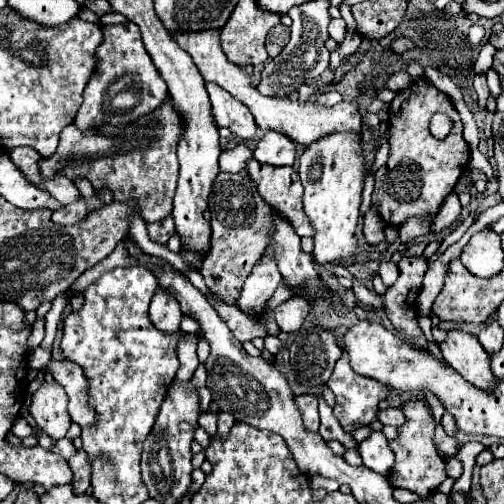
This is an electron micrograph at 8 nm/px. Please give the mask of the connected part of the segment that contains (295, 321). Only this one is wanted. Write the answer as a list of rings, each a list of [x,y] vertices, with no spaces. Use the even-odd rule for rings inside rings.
[[[291,297],[289,301],[281,303],[273,313],[275,313],[275,321],[281,327],[281,331],[293,333],[303,325],[309,313],[309,303],[301,297]]]

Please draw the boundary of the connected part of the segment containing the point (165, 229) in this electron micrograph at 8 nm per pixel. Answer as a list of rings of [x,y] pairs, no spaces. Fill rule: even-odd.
[[[171,215],[159,223],[147,223],[147,231],[149,231],[149,237],[155,241],[155,243],[167,243],[169,237],[175,233],[175,225],[173,225],[173,219]]]

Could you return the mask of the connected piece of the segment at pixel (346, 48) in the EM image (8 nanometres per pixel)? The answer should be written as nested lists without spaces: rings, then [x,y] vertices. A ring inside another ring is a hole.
[[[349,29],[345,31],[345,39],[337,43],[337,49],[331,53],[331,67],[337,69],[341,65],[341,59],[347,55],[353,55],[361,45],[361,35],[351,33]]]

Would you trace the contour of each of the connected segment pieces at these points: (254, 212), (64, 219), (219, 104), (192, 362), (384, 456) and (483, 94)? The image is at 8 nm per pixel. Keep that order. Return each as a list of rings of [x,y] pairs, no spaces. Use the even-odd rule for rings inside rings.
[[[247,171],[241,173],[219,173],[209,197],[211,211],[211,251],[203,259],[199,273],[205,279],[209,293],[237,307],[237,299],[241,295],[241,287],[253,269],[253,265],[265,255],[273,239],[273,223],[271,223],[271,207],[261,199],[255,189],[255,183],[249,179]]]
[[[81,197],[77,203],[71,203],[71,205],[65,205],[65,209],[61,211],[55,211],[51,217],[57,225],[73,225],[77,221],[81,221],[87,213],[87,207],[85,207],[85,199]]]
[[[207,83],[207,93],[211,97],[211,111],[217,127],[227,127],[241,141],[251,141],[257,133],[257,123],[247,107],[219,85]]]
[[[185,333],[185,339],[181,339],[181,343],[177,343],[177,359],[181,363],[179,371],[177,371],[177,381],[189,381],[199,365],[197,361],[197,347],[199,335],[197,333]]]
[[[373,431],[365,441],[359,443],[359,455],[363,459],[363,465],[379,475],[387,475],[393,467],[395,455],[381,431]]]
[[[477,75],[475,79],[473,79],[473,87],[475,87],[475,91],[477,91],[477,101],[479,101],[479,107],[481,109],[485,109],[485,103],[487,103],[487,99],[489,99],[489,87],[487,87],[487,83],[485,83],[485,75]]]

